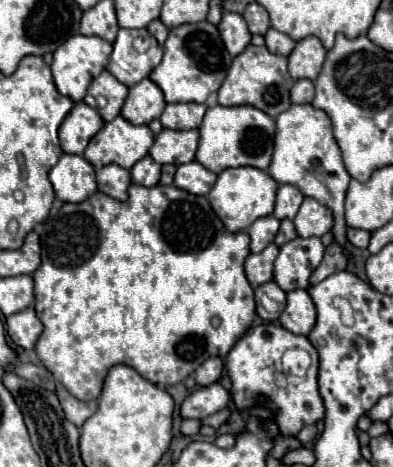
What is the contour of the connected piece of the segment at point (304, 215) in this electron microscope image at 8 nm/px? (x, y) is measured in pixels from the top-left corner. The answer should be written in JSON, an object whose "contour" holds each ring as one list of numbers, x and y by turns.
{"contour":[[305,198,293,222,301,238,309,238,309,236,321,238,333,228,333,214,315,198]]}

